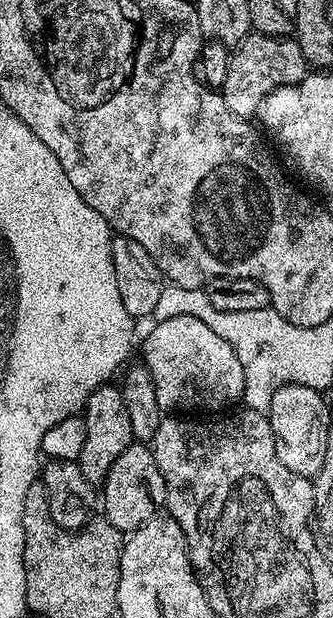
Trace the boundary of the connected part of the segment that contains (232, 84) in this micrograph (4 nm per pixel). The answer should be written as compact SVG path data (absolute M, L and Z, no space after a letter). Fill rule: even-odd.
M249 33L242 42L233 47L228 64L228 76L224 76L224 84L220 93L224 104L236 116L250 120L255 117L262 101L281 86L291 86L306 79L308 63L304 52L300 52L300 44L293 37L273 38L263 34Z

